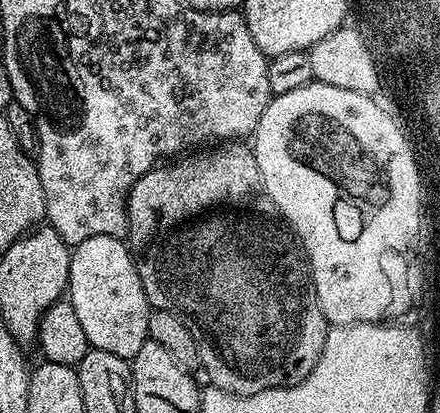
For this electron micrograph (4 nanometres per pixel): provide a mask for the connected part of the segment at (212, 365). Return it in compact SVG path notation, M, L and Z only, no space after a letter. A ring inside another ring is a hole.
M236 139L220 144L216 149L219 149L216 153L199 151L194 155L172 160L162 167L150 169L145 175L141 175L141 179L137 179L137 183L133 183L131 192L127 195L126 240L137 267L137 275L141 275L141 287L145 287L147 302L151 304L152 310L168 309L173 315L177 315L177 319L181 319L181 323L185 323L199 348L199 365L207 372L207 377L211 380L208 382L214 388L238 397L248 397L257 395L262 389L285 389L288 385L295 385L306 379L319 362L329 326L315 294L307 254L303 252L303 246L298 240L281 224L280 214L271 201L271 196L263 189L261 171L257 167L252 146Z

